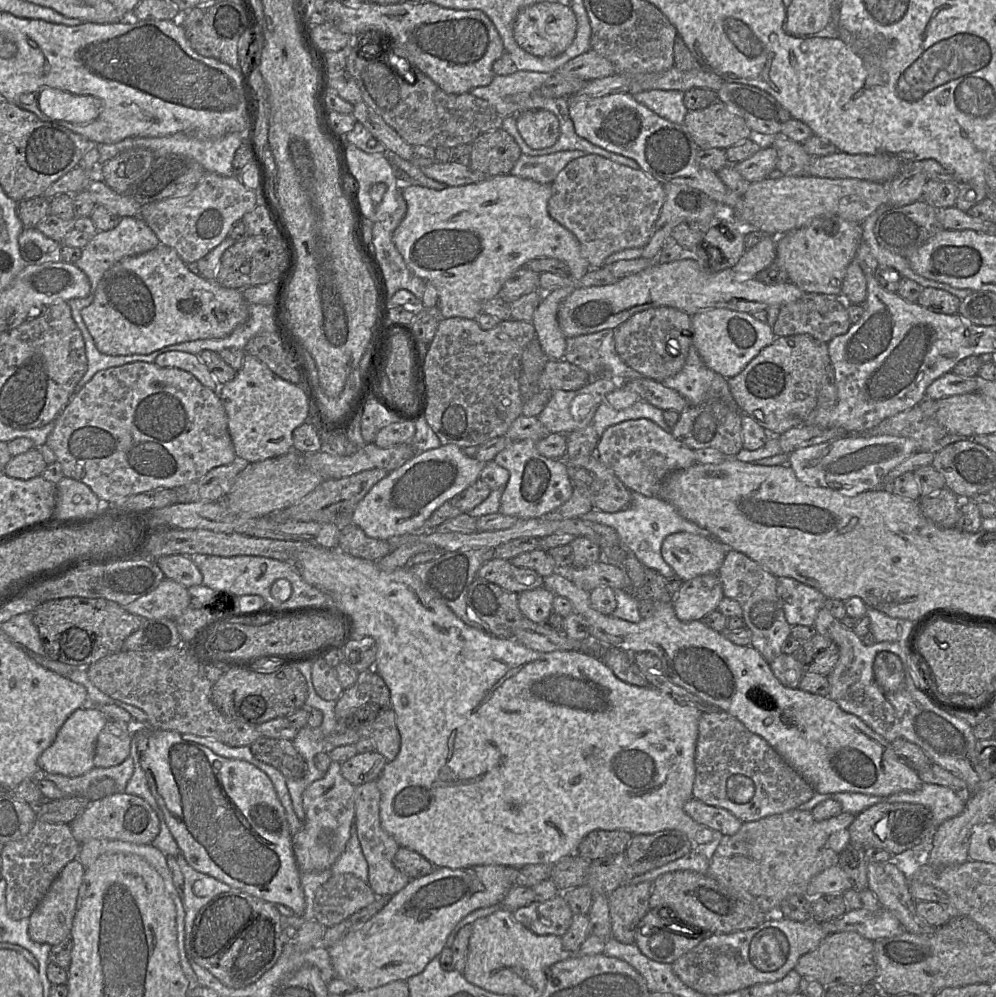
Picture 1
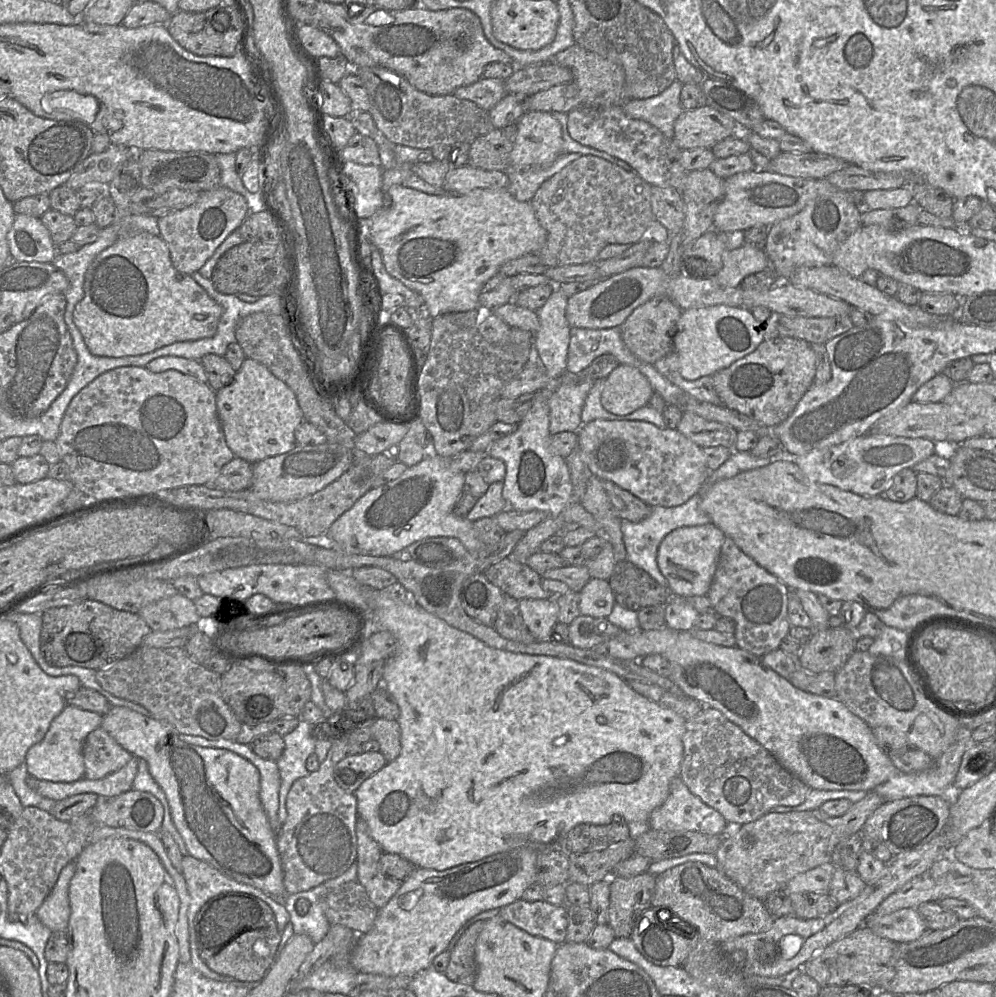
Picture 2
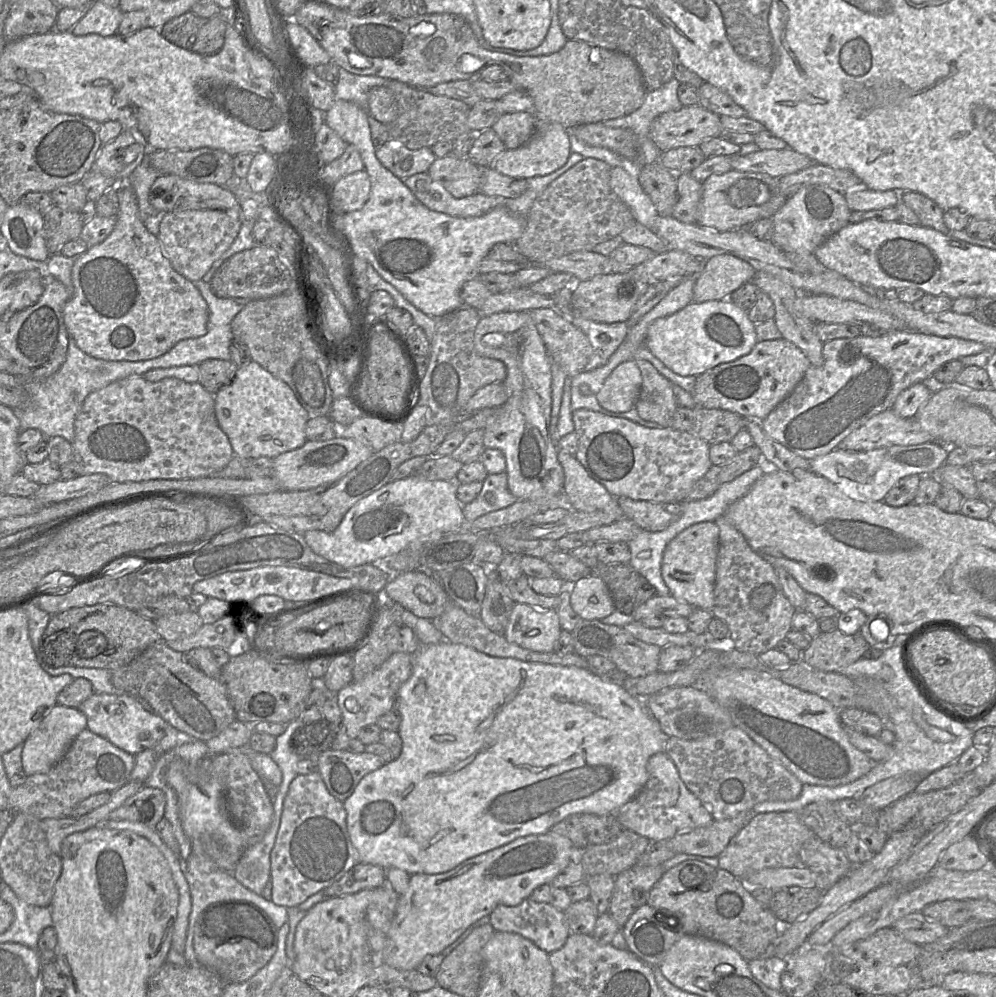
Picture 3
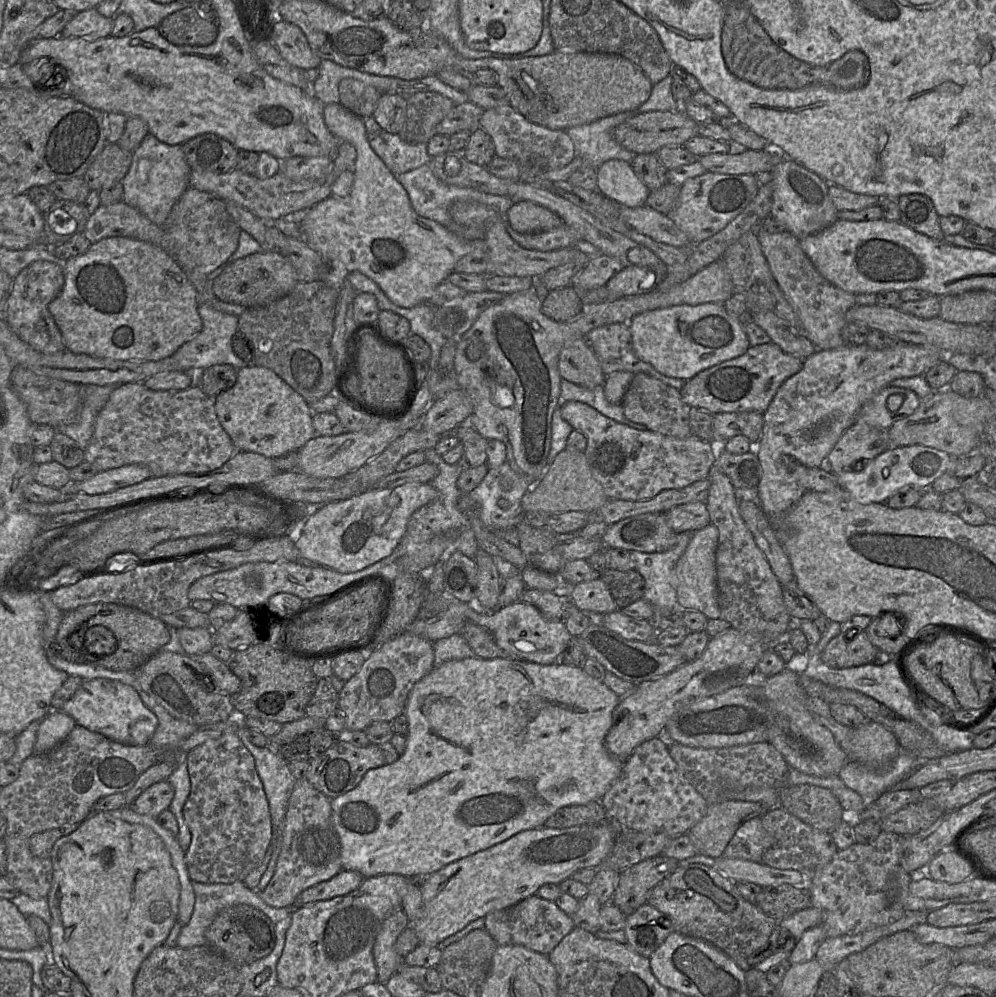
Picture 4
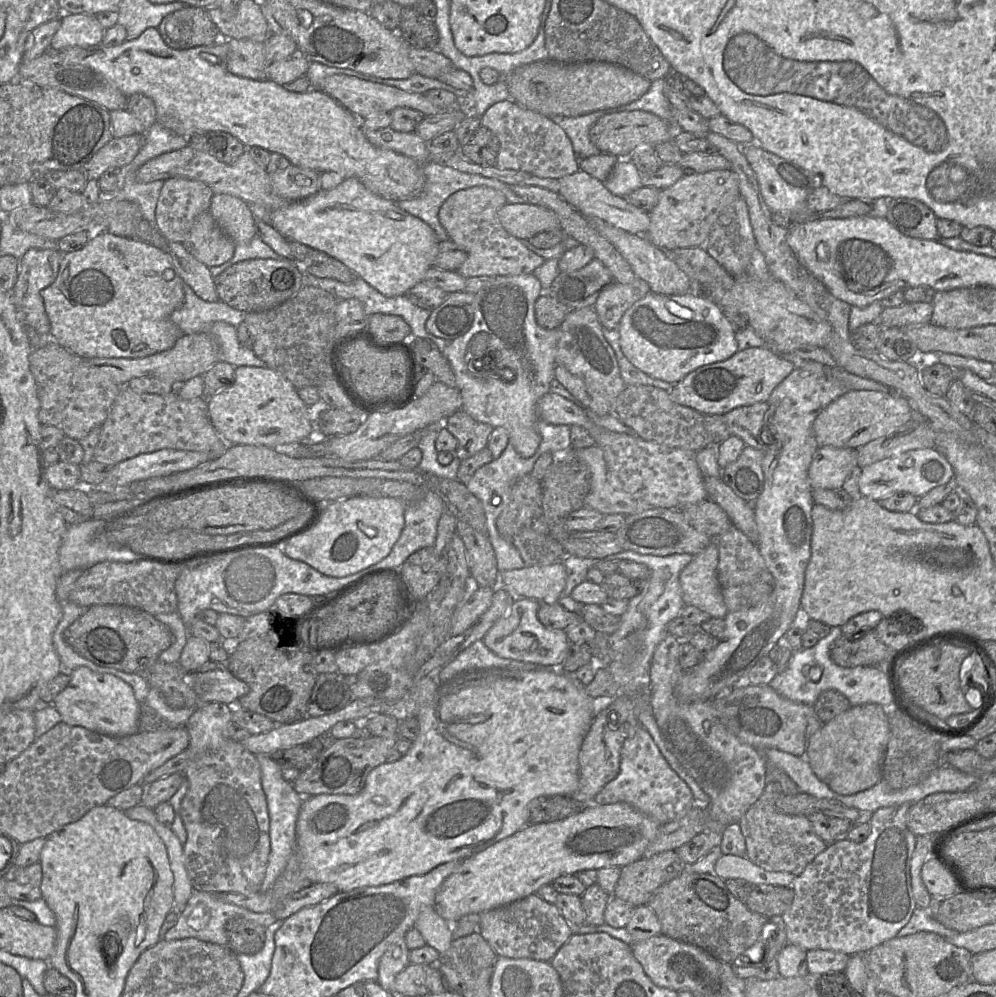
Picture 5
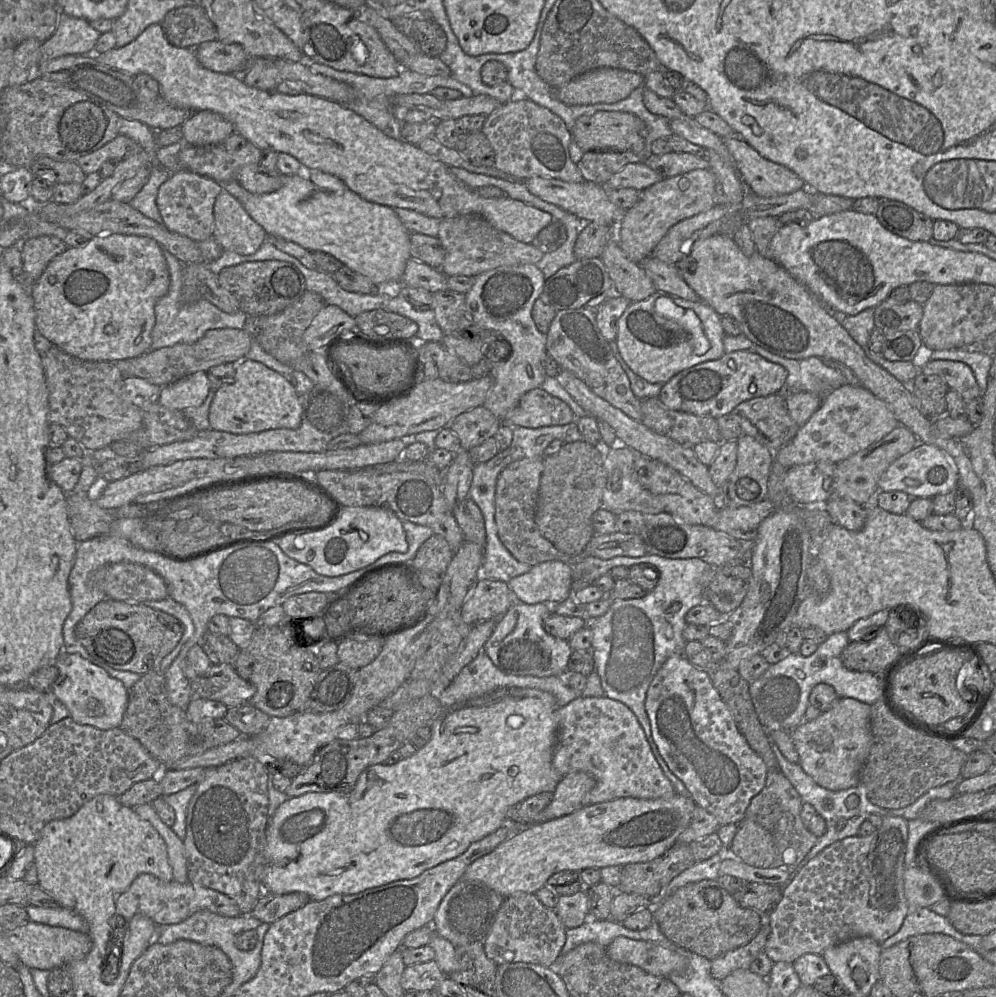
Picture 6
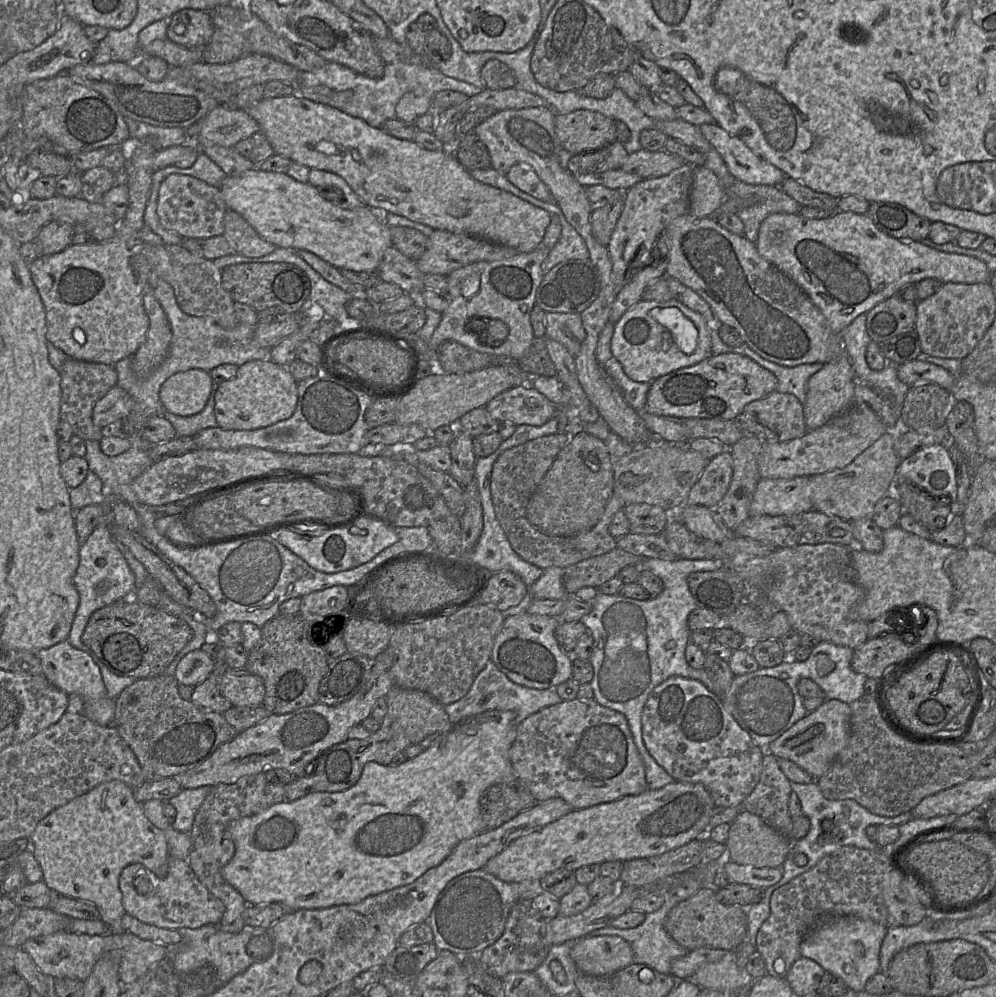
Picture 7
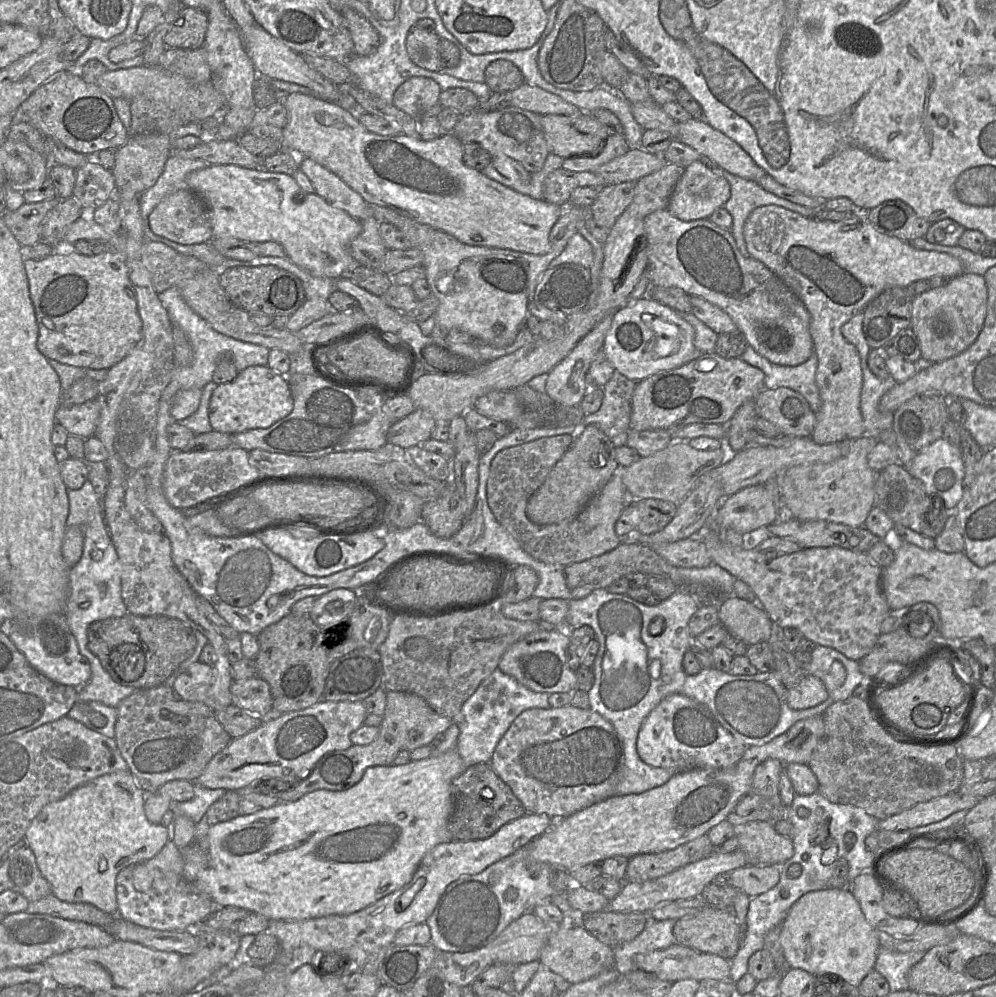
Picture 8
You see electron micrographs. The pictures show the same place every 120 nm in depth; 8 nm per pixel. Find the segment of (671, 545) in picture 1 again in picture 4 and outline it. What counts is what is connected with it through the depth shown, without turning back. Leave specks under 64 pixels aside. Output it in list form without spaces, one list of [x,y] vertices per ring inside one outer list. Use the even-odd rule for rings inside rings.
[[[712,523],[694,532],[685,552],[675,566],[675,573],[678,580],[677,602],[679,609],[699,611],[708,619],[720,619],[721,617],[718,603],[716,571],[718,539],[718,529]]]

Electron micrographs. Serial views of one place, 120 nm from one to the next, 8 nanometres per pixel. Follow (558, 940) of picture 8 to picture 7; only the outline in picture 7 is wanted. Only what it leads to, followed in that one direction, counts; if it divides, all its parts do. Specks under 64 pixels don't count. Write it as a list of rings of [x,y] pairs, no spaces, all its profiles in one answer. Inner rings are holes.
[[[585,935],[574,940],[571,958],[579,972],[607,976],[633,964],[633,951],[619,936]]]

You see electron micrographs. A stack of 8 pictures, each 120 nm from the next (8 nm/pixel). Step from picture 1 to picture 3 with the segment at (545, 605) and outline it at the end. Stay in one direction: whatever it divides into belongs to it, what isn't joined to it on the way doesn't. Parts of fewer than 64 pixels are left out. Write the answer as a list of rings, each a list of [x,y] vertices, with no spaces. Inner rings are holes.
[[[515,603],[503,636],[522,648],[550,653],[554,651],[561,630],[555,609],[541,610],[528,604]]]

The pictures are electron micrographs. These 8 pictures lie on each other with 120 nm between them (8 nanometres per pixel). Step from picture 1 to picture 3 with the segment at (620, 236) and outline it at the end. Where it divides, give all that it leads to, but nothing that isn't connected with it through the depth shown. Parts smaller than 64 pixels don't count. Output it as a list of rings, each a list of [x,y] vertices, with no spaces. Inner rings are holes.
[[[584,158],[550,183],[534,200],[525,219],[525,230],[515,242],[515,248],[532,264],[543,264],[573,252],[592,251],[597,244],[619,237],[627,224],[635,219],[610,187],[611,169],[609,164],[601,160]]]

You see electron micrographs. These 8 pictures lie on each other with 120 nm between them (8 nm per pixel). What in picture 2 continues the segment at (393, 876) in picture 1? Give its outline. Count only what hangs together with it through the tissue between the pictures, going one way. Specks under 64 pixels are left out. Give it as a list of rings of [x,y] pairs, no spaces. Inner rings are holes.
[[[358,818],[356,822],[357,836],[357,879],[380,910],[395,895],[402,881],[384,876],[379,869],[379,860],[384,853],[380,845],[371,836],[367,823]]]

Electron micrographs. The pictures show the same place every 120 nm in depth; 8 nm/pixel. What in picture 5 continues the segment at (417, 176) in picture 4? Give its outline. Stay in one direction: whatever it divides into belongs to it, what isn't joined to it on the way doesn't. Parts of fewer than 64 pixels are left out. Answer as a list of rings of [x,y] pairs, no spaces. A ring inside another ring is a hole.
[[[427,161],[423,163],[423,173],[426,179],[425,186],[423,190],[416,196],[401,200],[398,202],[398,205],[403,210],[407,211],[413,216],[416,216],[427,223],[435,232],[437,239],[439,242],[449,240],[449,235],[447,234],[444,227],[441,225],[439,221],[439,211],[442,204],[455,192],[467,188],[471,188],[474,186],[488,186],[492,187],[504,194],[506,197],[506,201],[508,204],[515,203],[528,203],[524,198],[516,195],[511,187],[506,183],[503,183],[495,178],[484,177],[479,174],[472,174],[463,172],[457,169],[454,169],[449,166],[444,166],[438,164],[434,161]]]

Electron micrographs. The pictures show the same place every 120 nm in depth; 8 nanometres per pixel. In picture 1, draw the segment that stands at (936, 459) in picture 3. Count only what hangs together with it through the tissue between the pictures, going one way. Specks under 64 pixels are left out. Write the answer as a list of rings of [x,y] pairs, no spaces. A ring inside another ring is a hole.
[[[848,435],[817,445],[799,448],[788,455],[788,465],[797,478],[812,487],[837,490],[849,496],[876,488],[882,484],[888,473],[918,451],[917,443],[907,437],[891,435]]]

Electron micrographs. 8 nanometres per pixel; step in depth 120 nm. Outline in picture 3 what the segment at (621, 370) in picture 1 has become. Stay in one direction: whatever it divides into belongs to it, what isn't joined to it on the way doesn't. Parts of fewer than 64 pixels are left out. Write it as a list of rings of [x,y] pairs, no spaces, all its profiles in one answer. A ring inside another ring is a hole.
[[[570,313],[570,319],[587,336],[592,346],[592,354],[584,371],[603,366],[621,345],[628,333],[626,322],[595,322],[575,316],[572,313]]]

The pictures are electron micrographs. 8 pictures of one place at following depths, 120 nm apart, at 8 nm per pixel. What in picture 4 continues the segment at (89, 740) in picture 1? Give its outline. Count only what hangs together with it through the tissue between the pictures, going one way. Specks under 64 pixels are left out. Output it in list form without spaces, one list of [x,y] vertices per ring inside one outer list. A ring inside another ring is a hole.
[[[51,710],[41,721],[34,744],[34,754],[56,748],[76,726],[75,720],[61,710]]]

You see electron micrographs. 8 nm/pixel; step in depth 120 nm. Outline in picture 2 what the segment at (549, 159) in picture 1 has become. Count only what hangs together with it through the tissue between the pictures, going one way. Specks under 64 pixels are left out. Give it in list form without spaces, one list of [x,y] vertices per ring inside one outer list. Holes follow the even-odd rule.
[[[579,153],[561,154],[553,164],[544,168],[510,166],[505,171],[509,176],[507,189],[518,201],[529,202],[545,181],[582,156]]]

